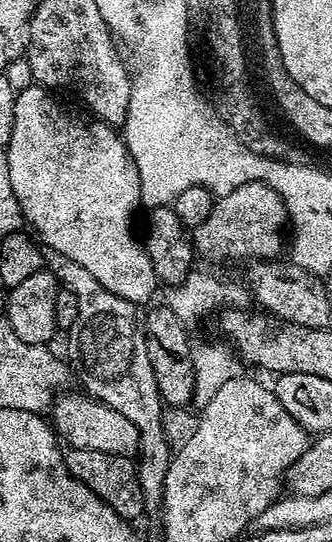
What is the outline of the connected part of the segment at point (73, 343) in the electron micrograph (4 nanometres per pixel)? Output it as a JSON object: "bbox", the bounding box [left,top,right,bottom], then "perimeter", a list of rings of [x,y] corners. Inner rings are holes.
{"bbox":[45,251,171,514],"perimeter":[[[46,251],[45,264],[48,271],[55,274],[58,285],[69,288],[79,301],[79,318],[75,318],[75,326],[67,332],[68,363],[76,379],[77,376],[81,379],[80,387],[88,395],[111,406],[111,410],[119,410],[119,414],[123,414],[127,422],[135,422],[139,445],[139,455],[135,463],[139,486],[143,486],[145,495],[145,510],[149,514],[160,513],[171,447],[169,448],[169,440],[165,437],[165,416],[161,413],[163,401],[159,386],[155,382],[155,370],[151,370],[151,354],[147,350],[138,305],[127,302],[119,298],[119,294],[111,294],[111,290],[99,286],[99,282],[95,282],[94,276],[88,270],[83,270],[79,262],[71,262],[71,258],[63,254]]]}

